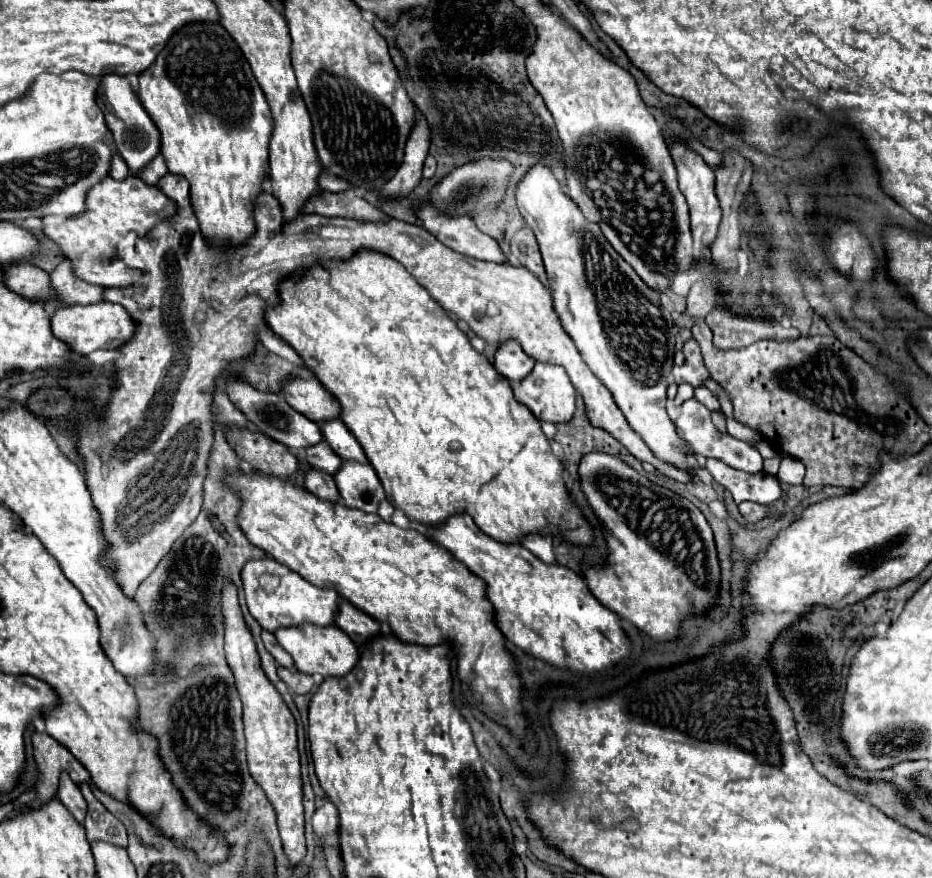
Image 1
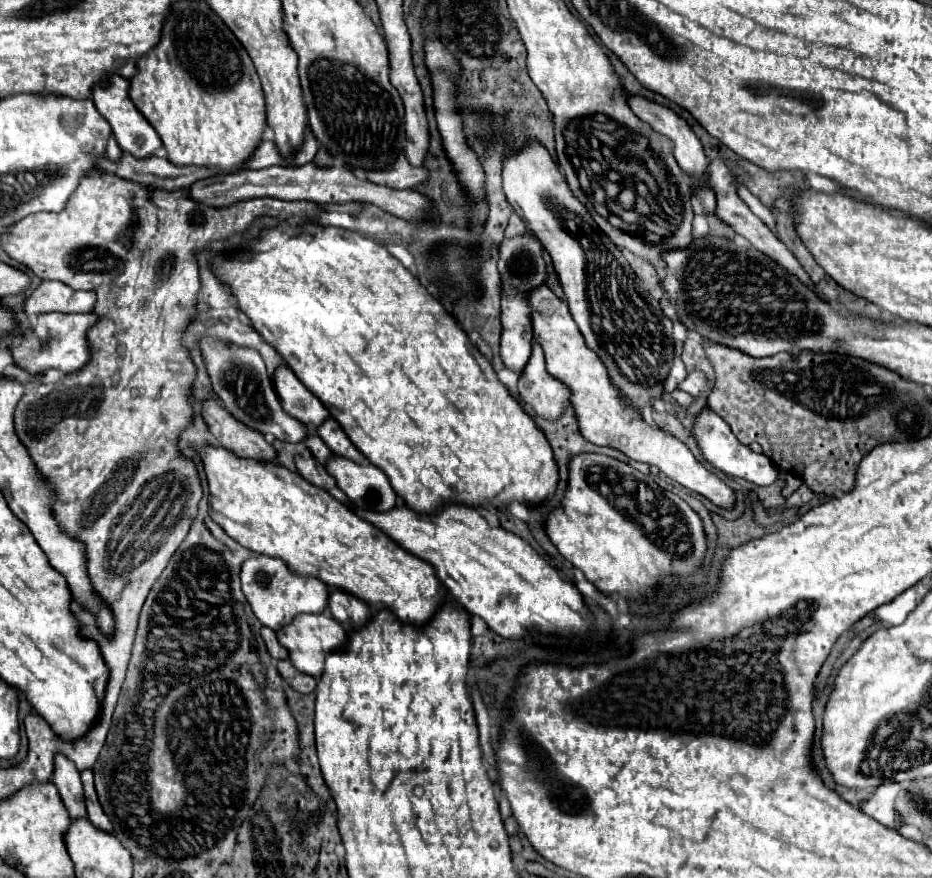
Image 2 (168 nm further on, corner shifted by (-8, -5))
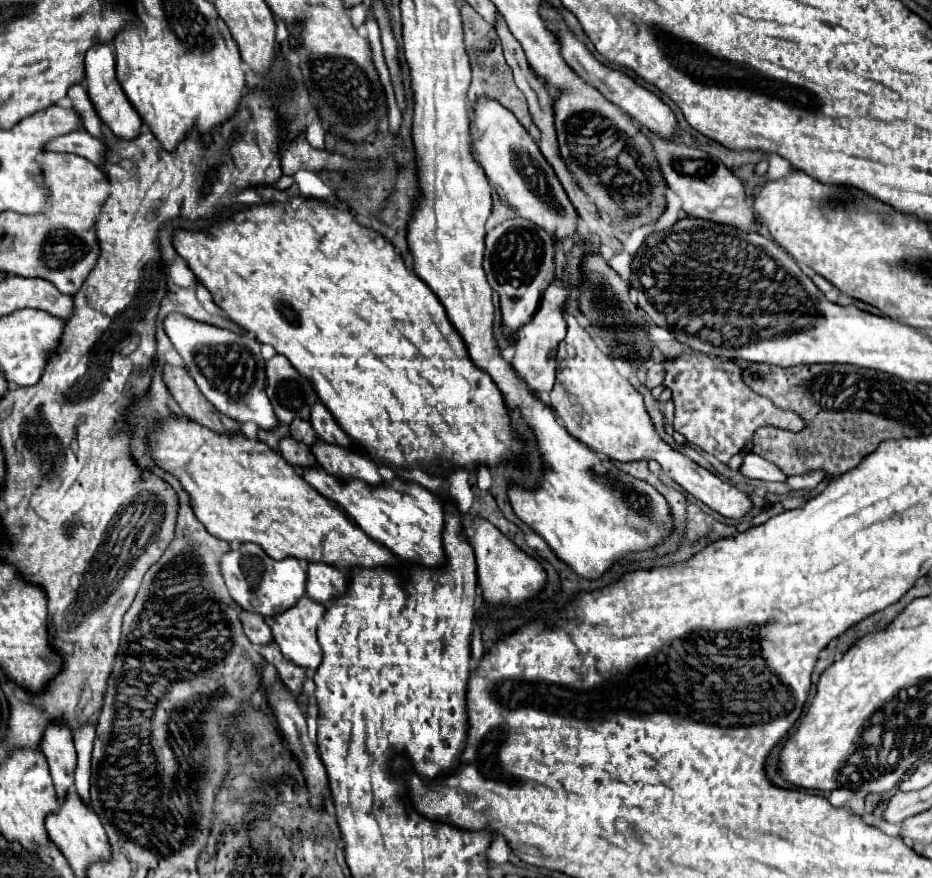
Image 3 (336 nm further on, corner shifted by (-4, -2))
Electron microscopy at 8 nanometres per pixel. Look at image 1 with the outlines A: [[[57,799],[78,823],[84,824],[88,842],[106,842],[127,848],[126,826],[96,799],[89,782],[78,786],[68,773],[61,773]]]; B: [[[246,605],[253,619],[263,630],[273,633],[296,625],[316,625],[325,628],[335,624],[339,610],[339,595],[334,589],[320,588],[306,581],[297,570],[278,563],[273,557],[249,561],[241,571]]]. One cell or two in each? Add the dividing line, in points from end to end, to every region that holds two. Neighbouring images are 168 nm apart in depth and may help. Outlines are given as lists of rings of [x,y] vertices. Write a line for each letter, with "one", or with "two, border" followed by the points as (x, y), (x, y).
A: two, border (79, 786), (81, 795), (87, 804), (84, 823)
B: one

